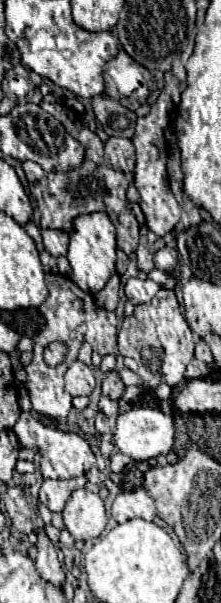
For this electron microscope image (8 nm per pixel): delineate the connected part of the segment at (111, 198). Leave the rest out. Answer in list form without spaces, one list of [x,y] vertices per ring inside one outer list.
[[[41,102],[41,106],[49,114],[53,114],[65,126],[65,130],[73,138],[79,138],[79,142],[87,148],[85,162],[81,164],[81,168],[65,172],[65,174],[43,174],[47,184],[41,184],[41,186],[47,186],[47,192],[33,192],[35,184],[39,184],[37,180],[33,180],[33,162],[23,162],[23,170],[25,170],[27,182],[29,182],[29,190],[37,200],[37,208],[41,210],[41,228],[57,228],[57,230],[69,232],[75,216],[79,216],[83,212],[95,212],[95,210],[105,212],[105,208],[111,208],[109,210],[109,212],[113,212],[111,220],[117,228],[117,246],[127,256],[131,256],[137,250],[137,242],[139,242],[139,222],[137,222],[135,214],[129,210],[129,202],[127,202],[127,196],[125,196],[127,186],[129,186],[127,178],[123,176],[123,172],[115,172],[105,164],[105,160],[103,160],[103,142],[99,140],[99,136],[95,132],[91,132],[87,126],[83,126],[75,118],[75,112],[69,106],[49,104],[49,102]]]

